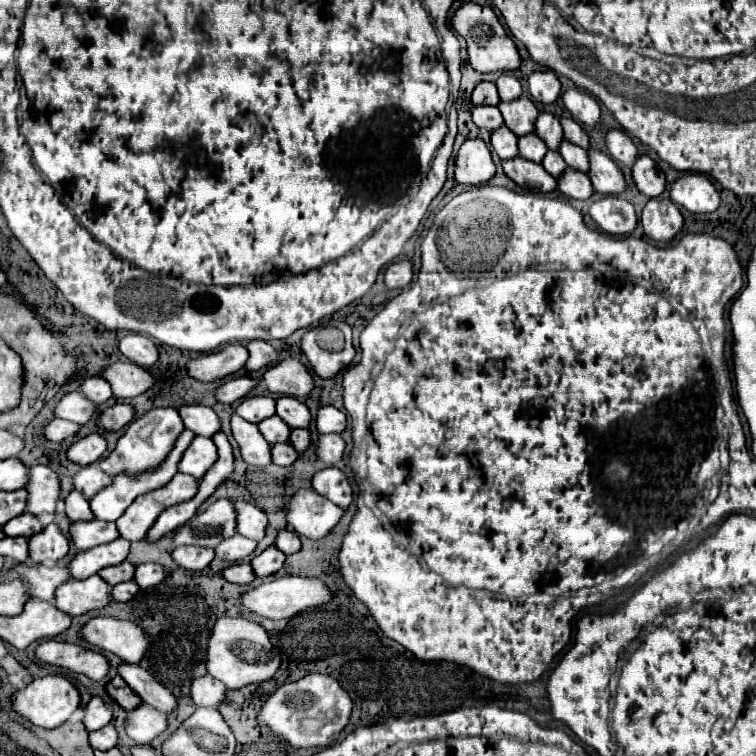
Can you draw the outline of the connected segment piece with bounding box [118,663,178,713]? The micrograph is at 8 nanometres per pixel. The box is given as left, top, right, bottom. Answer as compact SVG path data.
M120 663L118 665L118 675L126 681L126 685L130 685L130 689L142 699L142 703L148 703L148 705L152 705L154 709L158 709L162 713L172 713L174 711L178 699L166 687L162 687L140 665Z

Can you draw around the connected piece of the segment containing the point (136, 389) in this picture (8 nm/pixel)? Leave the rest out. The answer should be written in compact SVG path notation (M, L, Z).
M118 361L102 369L102 379L110 381L112 393L118 399L128 399L128 397L138 397L144 391L148 391L154 383L154 377L144 369L138 367L130 361Z

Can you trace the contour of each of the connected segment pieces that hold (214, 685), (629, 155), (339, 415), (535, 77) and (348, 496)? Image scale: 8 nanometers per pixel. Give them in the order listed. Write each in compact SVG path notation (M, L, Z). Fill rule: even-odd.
M204 675L192 681L190 685L190 697L198 707L216 707L224 701L224 691L226 687L222 685L222 681Z
M610 129L606 133L606 147L620 165L626 165L626 167L634 165L634 157L638 155L638 151L632 139L622 129Z
M320 407L316 415L316 429L318 433L342 433L346 427L346 415L336 407Z
M534 71L528 77L528 85L530 85L532 99L544 105L554 103L560 95L560 81L554 71Z
M326 467L318 471L312 477L312 487L342 509L346 509L352 503L352 487L346 475L336 467Z

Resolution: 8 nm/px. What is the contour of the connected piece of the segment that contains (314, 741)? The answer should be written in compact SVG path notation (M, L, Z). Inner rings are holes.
M310 673L294 683L286 683L282 687L278 687L264 701L262 709L256 715L256 721L258 721L258 725L268 727L272 733L276 733L282 741L286 741L292 747L302 747L302 749L328 747L340 735L340 731L346 727L346 723L350 719L350 711L352 711L352 699L338 685L336 679L332 679L330 675L322 675L322 673ZM304 717L320 719L324 723L324 727L318 733L302 733L298 729L298 725Z

